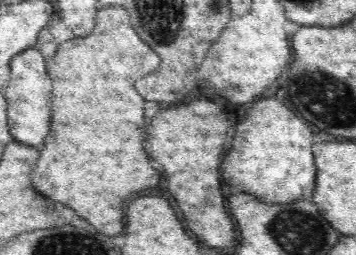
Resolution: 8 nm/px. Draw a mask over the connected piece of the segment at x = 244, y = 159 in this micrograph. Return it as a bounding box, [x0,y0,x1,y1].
[222,99,316,204]

